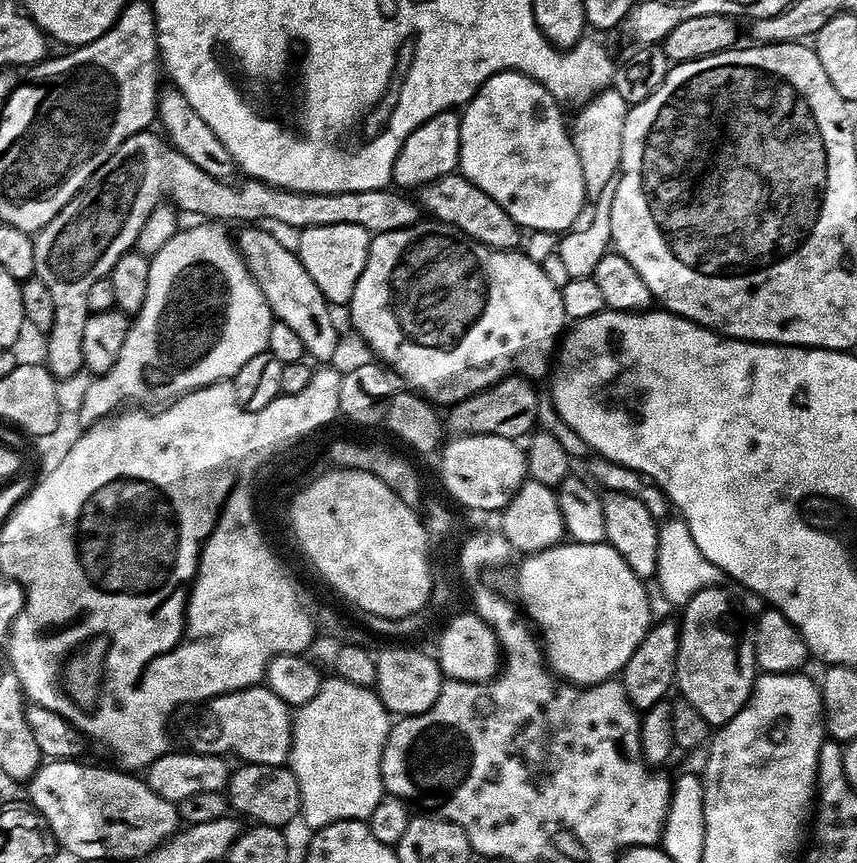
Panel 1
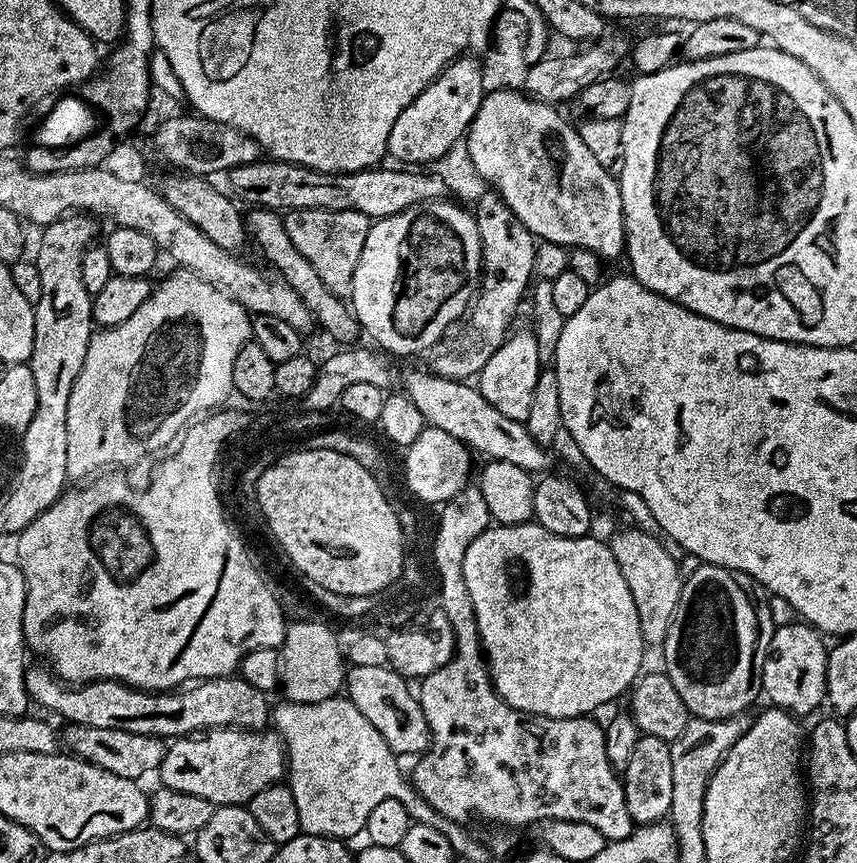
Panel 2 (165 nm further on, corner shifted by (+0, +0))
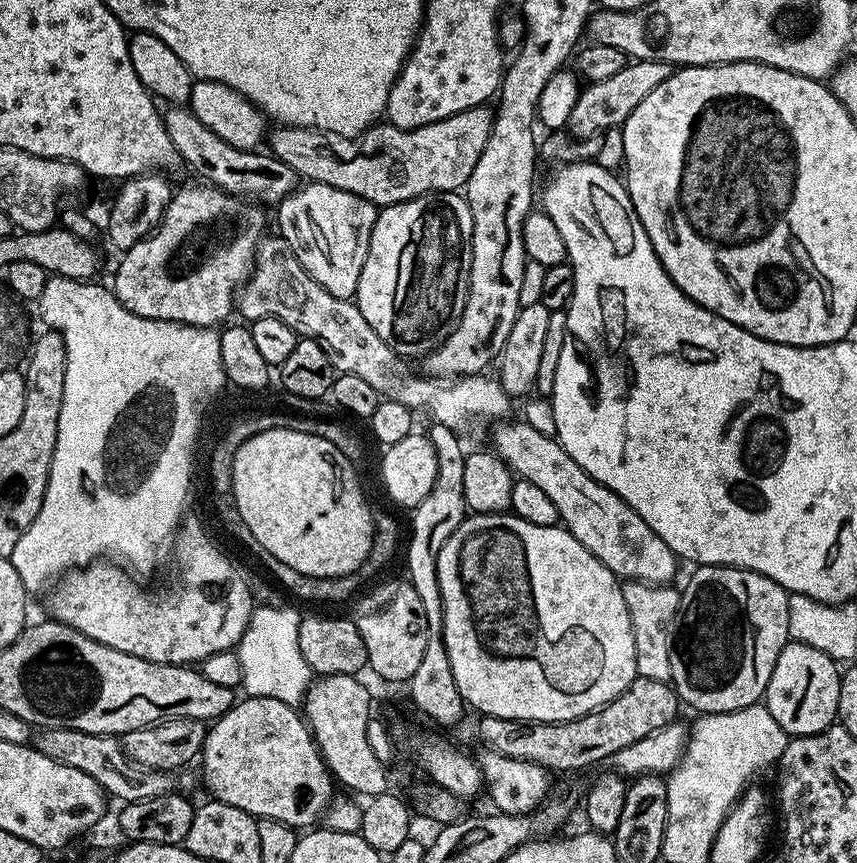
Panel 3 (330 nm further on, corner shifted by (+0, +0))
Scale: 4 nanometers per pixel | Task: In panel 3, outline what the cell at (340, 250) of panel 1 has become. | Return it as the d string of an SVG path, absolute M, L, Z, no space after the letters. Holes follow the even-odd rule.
M308 182L281 200L275 212L279 235L284 237L306 274L310 274L318 286L330 290L334 298L352 300L370 250L377 205L358 194Z

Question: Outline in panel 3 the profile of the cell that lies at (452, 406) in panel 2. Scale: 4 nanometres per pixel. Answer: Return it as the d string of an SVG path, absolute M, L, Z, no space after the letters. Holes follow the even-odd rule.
M505 418L491 429L492 444L497 456L512 469L521 480L534 482L558 506L563 527L568 529L594 558L602 562L621 581L641 580L643 584L667 585L676 576L678 557L675 552L642 522L642 518L606 486L602 486L560 444L555 436L538 433L523 419Z

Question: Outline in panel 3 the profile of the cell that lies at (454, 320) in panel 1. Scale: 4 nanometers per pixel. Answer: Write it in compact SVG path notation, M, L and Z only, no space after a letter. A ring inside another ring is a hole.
M459 191L429 192L427 196L416 196L412 200L402 201L401 204L389 204L379 209L374 222L374 230L370 234L370 250L366 254L366 262L362 266L362 274L358 278L354 302L362 310L362 318L366 318L366 322L370 322L370 326L374 326L374 334L378 334L378 338L382 338L391 346L393 352L404 358L409 358L408 356L423 358L433 352L452 333L454 326L458 326L458 322L462 318L462 310L468 301L468 271L471 261L472 215L467 199Z

